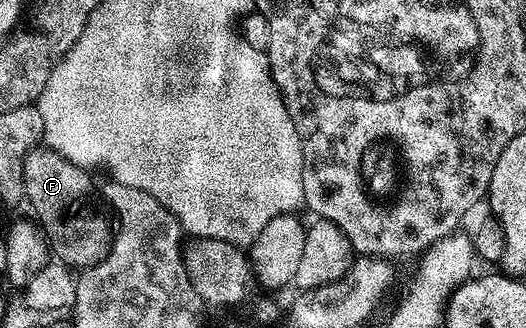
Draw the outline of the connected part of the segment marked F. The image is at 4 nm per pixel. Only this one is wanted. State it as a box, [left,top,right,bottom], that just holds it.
[24,144,112,268]

